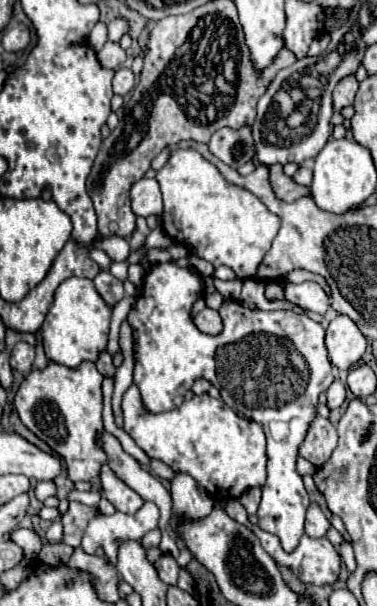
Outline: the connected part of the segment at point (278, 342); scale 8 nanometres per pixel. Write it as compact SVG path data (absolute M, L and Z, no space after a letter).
M156 263L148 271L142 293L134 309L128 313L128 323L132 325L134 337L134 383L142 393L144 407L150 413L158 413L178 407L184 401L186 391L192 389L194 381L206 379L220 391L224 403L240 417L250 417L252 421L262 423L268 441L268 479L262 487L262 501L256 513L258 525L260 529L278 535L284 551L292 551L304 535L304 515L310 503L302 477L296 473L298 447L316 415L314 407L318 403L318 395L334 381L324 345L324 329L320 323L294 311L258 311L244 307L239 301L225 299L219 308L223 321L222 333L212 337L198 331L192 319L192 307L202 295L201 277L189 267Z

